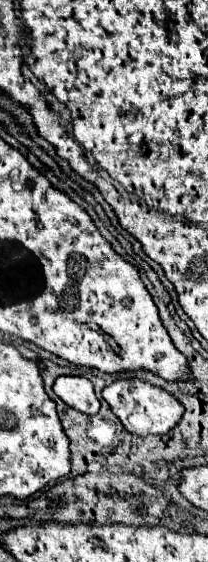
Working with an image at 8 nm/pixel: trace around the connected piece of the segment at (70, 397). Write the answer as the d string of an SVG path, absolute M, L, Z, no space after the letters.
M59 376L55 380L53 390L65 404L79 412L85 414L99 412L99 398L95 396L93 384L83 376Z

